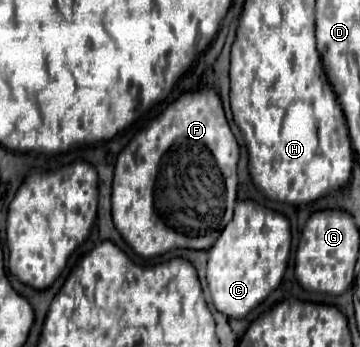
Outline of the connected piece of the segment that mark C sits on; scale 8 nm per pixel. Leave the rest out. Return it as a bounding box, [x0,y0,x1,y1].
[206,199,292,319]

